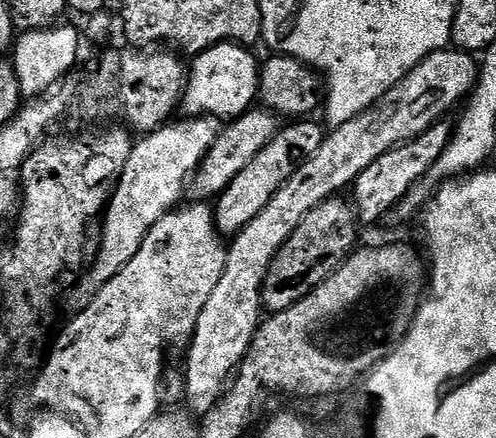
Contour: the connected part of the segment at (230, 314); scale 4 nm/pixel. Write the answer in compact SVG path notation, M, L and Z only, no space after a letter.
M458 48L438 50L425 56L425 60L421 60L421 64L410 70L393 89L385 92L381 100L353 120L334 127L324 137L321 148L317 148L308 162L299 167L299 171L275 193L273 200L261 208L258 216L249 220L240 234L230 239L225 272L221 272L221 280L217 288L213 288L209 300L205 300L189 339L185 402L196 410L196 415L208 414L216 406L247 355L253 336L261 325L259 314L267 270L285 240L293 236L297 224L301 224L317 204L343 192L346 186L348 189L357 176L377 160L377 156L385 156L385 152L393 147L421 136L421 132L435 122L444 121L447 113L455 105L458 107L480 81L480 63L471 58L474 57L468 51Z

